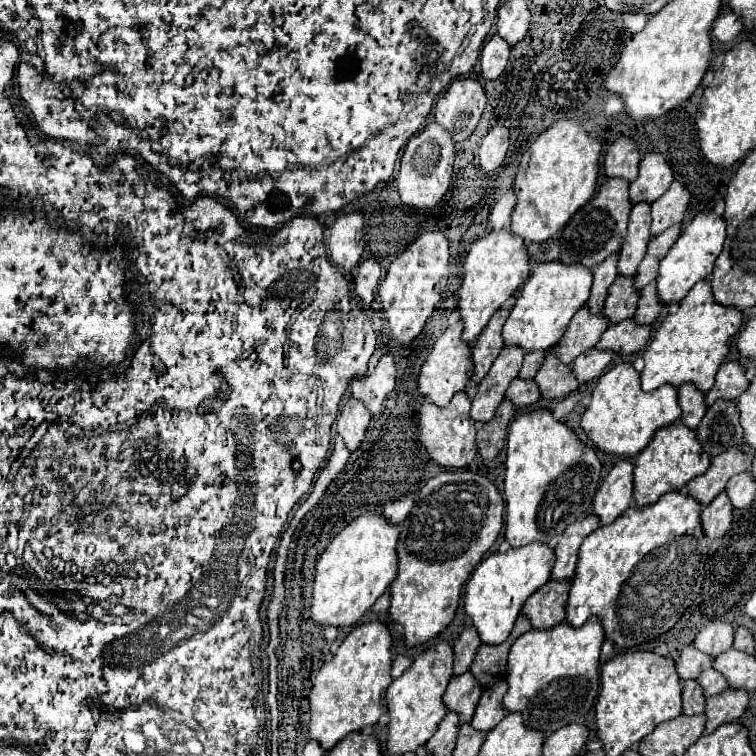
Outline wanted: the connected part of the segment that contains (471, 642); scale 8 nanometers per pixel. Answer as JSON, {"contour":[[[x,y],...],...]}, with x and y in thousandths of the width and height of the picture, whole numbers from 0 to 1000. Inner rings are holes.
{"contour":[[[622,824],[616,832],[608,837],[606,851],[601,851],[601,893],[608,893],[622,885],[632,856],[638,853],[630,829]]]}

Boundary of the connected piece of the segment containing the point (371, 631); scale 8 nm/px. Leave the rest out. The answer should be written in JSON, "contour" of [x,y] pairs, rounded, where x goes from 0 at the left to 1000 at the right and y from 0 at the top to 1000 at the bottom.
{"contour":[[[487,821],[471,827],[460,843],[452,848],[442,869],[429,877],[429,882],[421,888],[415,898],[415,909],[410,914],[410,978],[418,978],[431,993],[439,991],[450,978],[455,978],[463,967],[479,967],[481,962],[489,962],[500,956],[503,946],[511,943],[511,911],[519,903],[519,840],[511,824],[505,821]]]}

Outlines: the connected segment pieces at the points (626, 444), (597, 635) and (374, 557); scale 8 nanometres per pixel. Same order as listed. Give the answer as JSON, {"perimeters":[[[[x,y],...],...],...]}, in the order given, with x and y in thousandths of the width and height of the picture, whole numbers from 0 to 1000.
{"perimeters":[[[[815,480],[791,501],[783,530],[770,552],[770,565],[791,594],[804,597],[807,602],[839,604],[857,589],[868,567],[892,560],[897,552],[899,533],[894,530],[894,512],[881,507],[854,520],[849,517],[847,491],[833,480]]],[[[780,816],[770,829],[757,829],[751,821],[733,827],[730,832],[701,832],[688,840],[672,866],[672,917],[667,922],[667,935],[672,940],[693,943],[696,959],[730,972],[735,964],[772,954],[778,940],[786,935],[794,911],[794,856],[799,851],[799,829],[794,816]]],[[[479,679],[466,692],[460,692],[437,716],[418,747],[418,763],[413,774],[413,819],[423,827],[468,827],[524,766],[526,713],[529,694],[516,692],[508,681]]]]}

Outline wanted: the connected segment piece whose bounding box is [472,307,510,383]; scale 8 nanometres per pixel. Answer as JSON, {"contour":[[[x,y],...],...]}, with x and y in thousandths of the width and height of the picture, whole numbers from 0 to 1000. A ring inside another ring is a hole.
{"contour":[[[664,406],[661,411],[656,411],[648,422],[648,427],[643,430],[643,435],[632,443],[632,448],[627,451],[624,456],[624,475],[627,475],[627,496],[624,501],[630,507],[638,504],[638,499],[646,493],[648,483],[653,480],[653,472],[664,464],[667,459],[667,448],[664,448],[664,433],[667,433],[667,425],[672,422],[672,414],[675,409],[672,406]]]}

